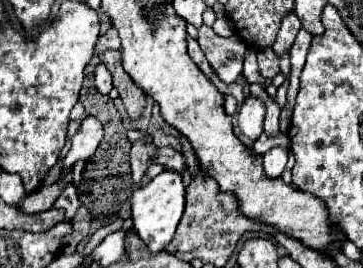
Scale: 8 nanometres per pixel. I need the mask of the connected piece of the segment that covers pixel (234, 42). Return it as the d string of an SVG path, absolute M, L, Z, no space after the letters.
M201 26L197 42L205 52L215 74L225 82L233 84L243 72L243 58L247 52L247 44L239 36L217 36L211 28Z

